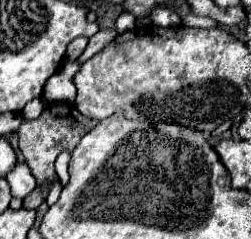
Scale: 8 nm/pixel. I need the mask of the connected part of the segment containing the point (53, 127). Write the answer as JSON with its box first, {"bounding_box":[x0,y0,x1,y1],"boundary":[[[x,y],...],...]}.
{"bounding_box":[17,102,97,210],"boundary":[[[59,102],[45,104],[43,114],[39,118],[35,118],[35,120],[23,120],[23,124],[17,130],[17,134],[19,134],[19,150],[23,152],[25,162],[29,164],[33,176],[37,178],[35,190],[29,194],[29,198],[23,200],[23,208],[25,210],[37,210],[37,206],[47,200],[47,194],[49,194],[51,186],[57,182],[57,174],[55,174],[55,168],[53,168],[55,158],[63,150],[71,152],[79,144],[79,140],[87,132],[91,132],[95,126],[97,126],[97,120],[85,118],[73,104],[59,104]]]}

